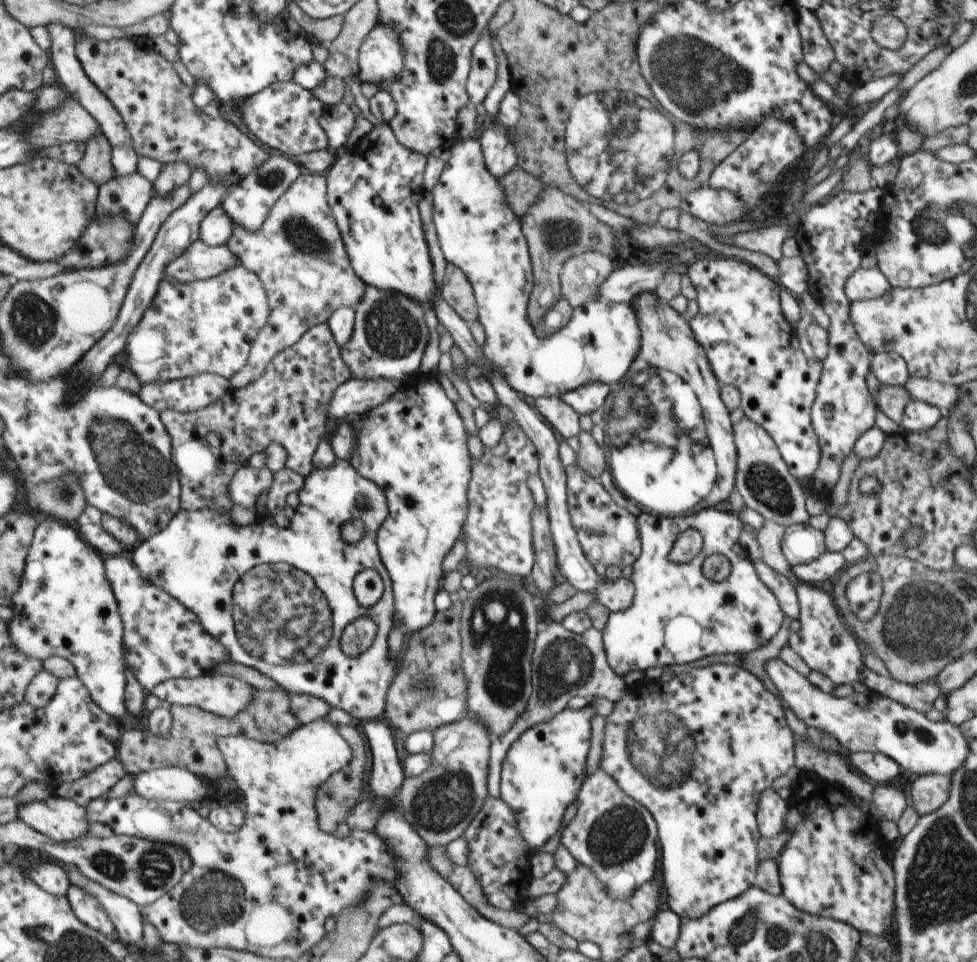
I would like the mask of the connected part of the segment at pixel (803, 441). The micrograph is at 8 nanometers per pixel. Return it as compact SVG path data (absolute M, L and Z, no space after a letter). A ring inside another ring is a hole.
M717 255L697 259L687 266L686 275L697 290L697 314L690 319L690 329L694 338L704 348L712 370L721 384L735 386L740 394L740 409L745 417L756 422L774 440L789 474L796 480L813 474L819 458L819 439L811 428L811 402L815 402L815 382L820 380L822 363L807 360L798 342L793 328L785 322L782 310L779 310L779 286L775 280L763 276L759 269L749 268L745 261L733 260L733 257L719 258Z

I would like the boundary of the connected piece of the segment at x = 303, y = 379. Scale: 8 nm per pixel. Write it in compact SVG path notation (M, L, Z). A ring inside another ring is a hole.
M321 323L309 329L299 342L280 352L272 360L263 376L244 389L231 388L223 398L207 408L182 413L167 409L160 413L165 426L172 434L172 457L178 466L182 484L182 510L194 511L217 509L222 513L231 513L234 500L230 495L230 485L240 468L249 464L255 453L267 450L274 442L281 443L293 458L293 470L308 477L314 468L317 449L327 436L328 413L337 389L352 378L352 370L342 357L342 350L337 344L329 323ZM209 432L221 434L219 447L211 446L207 440Z

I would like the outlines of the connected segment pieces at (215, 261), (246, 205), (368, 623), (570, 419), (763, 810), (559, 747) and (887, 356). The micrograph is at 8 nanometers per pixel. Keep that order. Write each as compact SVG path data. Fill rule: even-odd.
M199 240L168 266L165 279L186 283L204 281L241 264L241 259L227 245L213 247Z
M272 156L263 166L255 170L247 179L237 185L222 203L223 208L237 225L244 226L248 231L257 233L264 228L273 206L289 190L289 187L299 178L299 165L296 160L284 156Z
M357 616L351 625L346 626L340 645L345 654L356 657L371 646L376 633L376 624L365 616Z
M537 397L534 405L537 414L541 414L545 423L549 424L555 432L559 432L561 438L578 436L579 415L559 397Z
M771 787L760 794L757 805L757 826L760 836L771 838L784 828L788 802L782 800Z
M590 704L579 710L565 707L545 723L539 723L523 731L505 753L500 766L499 794L516 814L516 827L528 847L539 848L551 836L561 830L561 816L565 808L575 800L575 792L579 790L585 778L585 756L589 750L589 720L593 718L593 708Z
M894 352L874 353L871 372L880 384L901 387L909 374L904 358Z

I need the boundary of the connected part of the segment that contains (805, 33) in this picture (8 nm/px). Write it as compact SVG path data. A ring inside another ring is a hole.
M798 8L798 30L803 38L803 62L817 75L827 70L829 63L835 60L835 51L825 38L820 21L813 11Z

